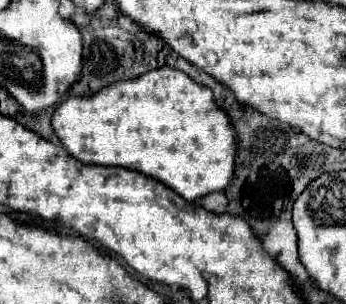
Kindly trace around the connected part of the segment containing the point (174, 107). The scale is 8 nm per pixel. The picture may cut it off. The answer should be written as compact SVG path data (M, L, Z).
M168 66L88 98L68 98L54 110L52 126L76 160L150 174L188 202L224 190L234 180L238 132L230 116L214 102L210 88Z

